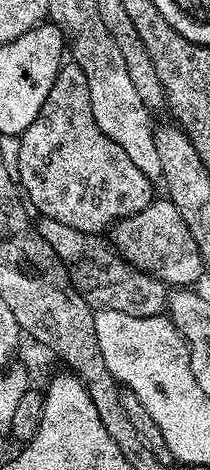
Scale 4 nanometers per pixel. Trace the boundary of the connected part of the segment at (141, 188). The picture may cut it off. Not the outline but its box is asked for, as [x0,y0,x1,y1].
[16,63,156,234]

